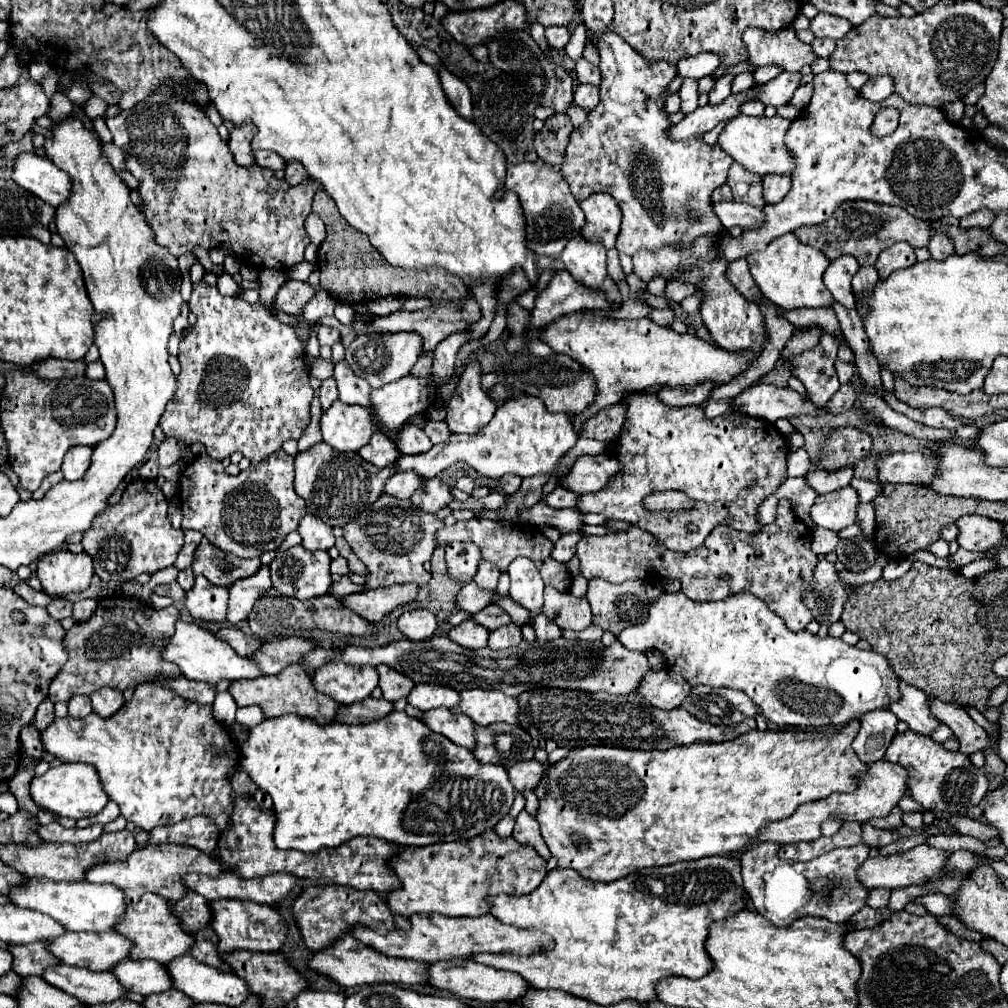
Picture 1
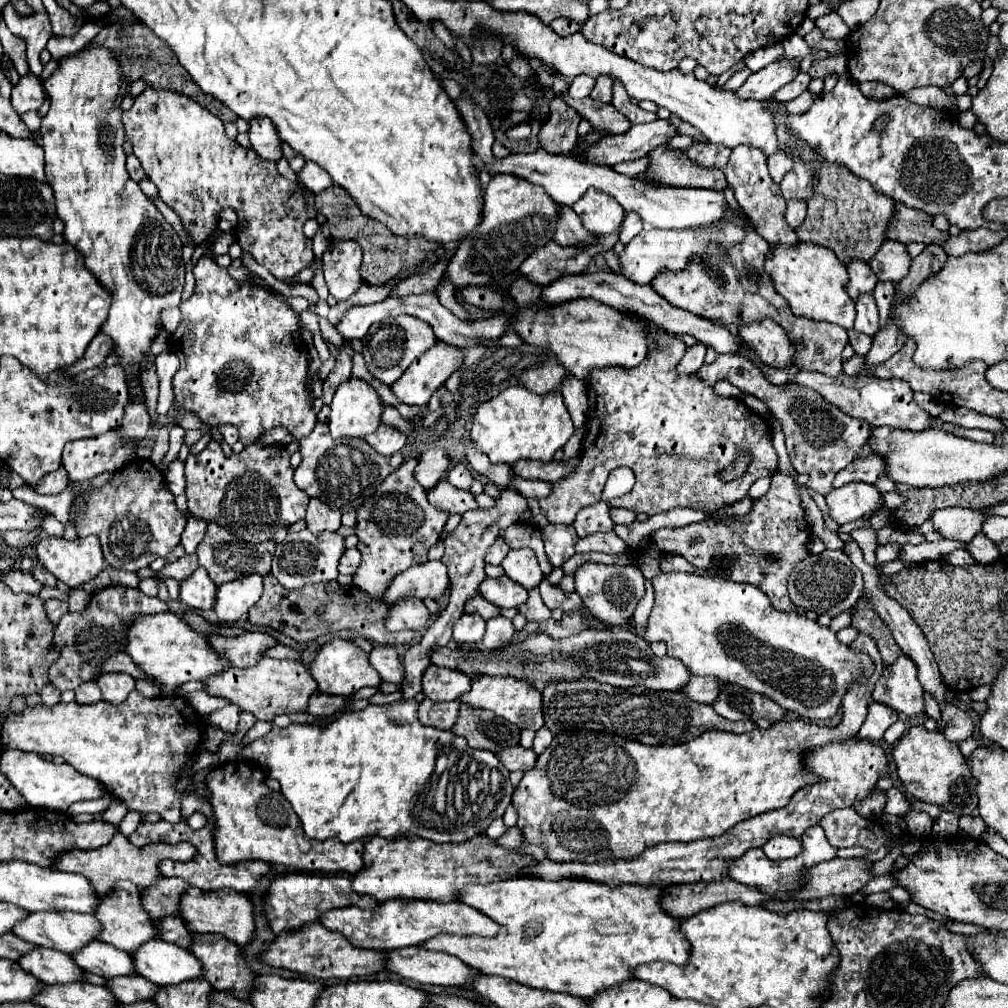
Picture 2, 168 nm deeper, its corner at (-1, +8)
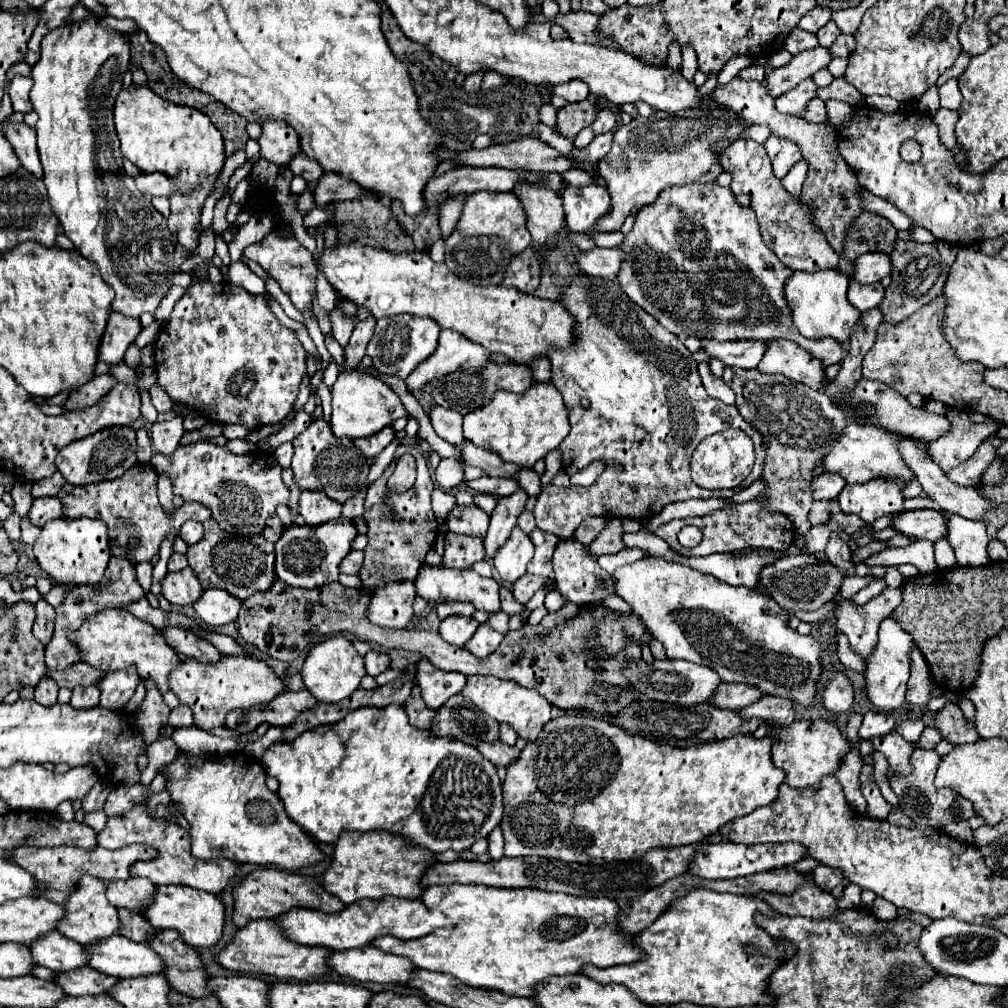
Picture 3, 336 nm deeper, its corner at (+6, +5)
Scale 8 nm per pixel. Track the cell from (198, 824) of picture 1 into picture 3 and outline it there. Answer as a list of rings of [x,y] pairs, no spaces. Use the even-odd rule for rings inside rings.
[[[135,807],[133,811],[121,815],[121,817],[109,817],[105,829],[99,833],[99,847],[105,849],[117,849],[119,843],[145,843],[159,851],[159,857],[153,861],[135,863],[131,867],[133,877],[147,877],[155,885],[187,885],[193,889],[201,889],[213,895],[219,895],[239,873],[239,863],[231,859],[213,859],[213,861],[201,861],[191,855],[191,835],[179,827],[175,821],[155,819],[147,813],[147,807]]]

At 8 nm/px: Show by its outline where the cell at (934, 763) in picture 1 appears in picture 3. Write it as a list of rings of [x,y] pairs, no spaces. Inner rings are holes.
[[[917,743],[913,745],[913,755],[911,755],[911,765],[913,771],[909,775],[893,775],[889,779],[891,789],[897,793],[899,803],[901,803],[901,811],[915,821],[919,827],[943,827],[951,821],[965,821],[971,815],[975,815],[973,805],[961,797],[957,791],[953,789],[937,789],[933,785],[935,779],[935,771],[941,763],[941,755],[935,749],[923,749]]]

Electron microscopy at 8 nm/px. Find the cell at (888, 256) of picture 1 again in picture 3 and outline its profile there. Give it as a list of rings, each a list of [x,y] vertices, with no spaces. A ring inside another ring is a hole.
[[[865,253],[855,259],[855,275],[859,283],[877,283],[893,273],[893,263],[887,253]]]

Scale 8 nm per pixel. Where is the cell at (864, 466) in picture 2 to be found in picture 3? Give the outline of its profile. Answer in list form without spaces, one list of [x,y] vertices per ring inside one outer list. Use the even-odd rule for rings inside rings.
[[[823,473],[811,487],[815,499],[835,499],[845,487],[845,479],[839,473]]]

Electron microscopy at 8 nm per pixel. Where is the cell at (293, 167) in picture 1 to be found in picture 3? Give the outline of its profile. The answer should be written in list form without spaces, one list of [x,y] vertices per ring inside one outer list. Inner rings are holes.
[[[323,173],[317,181],[315,181],[315,203],[327,205],[333,201],[341,201],[341,199],[355,199],[359,195],[363,195],[367,191],[359,191],[359,187],[355,187],[355,183],[351,183],[349,179],[343,179],[335,173]]]

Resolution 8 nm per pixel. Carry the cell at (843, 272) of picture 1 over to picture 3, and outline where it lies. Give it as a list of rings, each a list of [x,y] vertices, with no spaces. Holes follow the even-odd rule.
[[[851,279],[849,291],[847,291],[847,299],[859,311],[867,311],[867,309],[873,309],[873,307],[877,307],[881,303],[881,299],[883,299],[883,287],[881,287],[881,283],[859,285],[859,281]]]

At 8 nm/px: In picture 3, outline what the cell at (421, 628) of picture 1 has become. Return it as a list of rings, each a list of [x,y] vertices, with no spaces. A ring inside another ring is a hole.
[[[389,583],[373,595],[367,617],[379,627],[407,629],[413,621],[413,599],[413,583]]]

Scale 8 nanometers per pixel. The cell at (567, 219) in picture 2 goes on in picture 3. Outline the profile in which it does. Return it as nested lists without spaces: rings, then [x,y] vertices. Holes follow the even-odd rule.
[[[523,183],[523,187],[515,187],[513,193],[519,195],[527,211],[527,229],[535,243],[547,243],[565,227],[565,211],[555,191]]]

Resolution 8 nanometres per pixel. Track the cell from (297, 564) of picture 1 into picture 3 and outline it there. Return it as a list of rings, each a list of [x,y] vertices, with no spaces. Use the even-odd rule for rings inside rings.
[[[347,519],[327,521],[319,527],[291,527],[285,529],[281,539],[275,543],[275,575],[279,581],[291,587],[315,589],[337,581],[339,563],[351,551],[351,541],[357,529]]]

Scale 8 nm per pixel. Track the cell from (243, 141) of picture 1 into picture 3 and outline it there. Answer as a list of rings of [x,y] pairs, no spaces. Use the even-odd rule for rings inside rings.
[[[283,121],[263,123],[263,131],[257,143],[259,143],[259,155],[265,161],[275,163],[279,167],[285,167],[291,161],[291,157],[299,151],[295,131],[291,131],[291,127],[287,127],[287,123]]]

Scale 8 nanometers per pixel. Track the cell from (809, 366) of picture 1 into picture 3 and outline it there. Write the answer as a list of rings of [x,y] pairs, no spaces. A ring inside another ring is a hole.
[[[699,183],[665,189],[655,203],[635,215],[635,225],[621,245],[627,251],[627,263],[617,281],[667,331],[723,341],[785,337],[819,359],[823,367],[843,359],[839,341],[807,339],[795,331],[783,295],[783,283],[793,271],[765,247],[755,213],[741,207],[729,187]]]

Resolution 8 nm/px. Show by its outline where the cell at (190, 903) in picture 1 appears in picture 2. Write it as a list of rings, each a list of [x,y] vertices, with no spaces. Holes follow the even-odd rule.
[[[162,878],[154,888],[140,888],[142,906],[150,912],[152,918],[164,918],[170,914],[178,914],[180,894],[188,884],[178,878]]]

